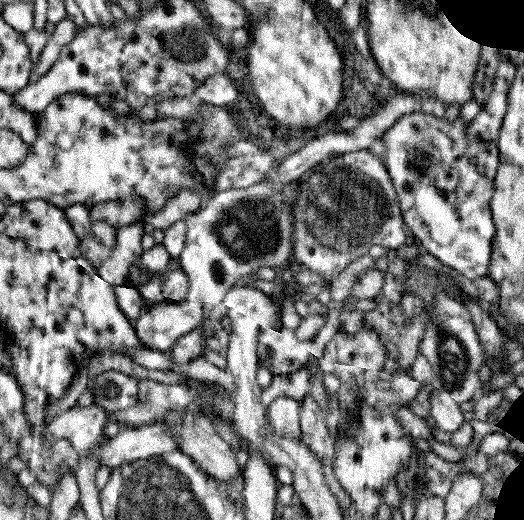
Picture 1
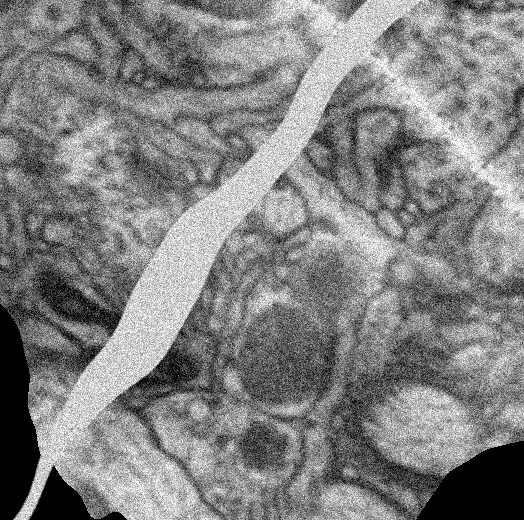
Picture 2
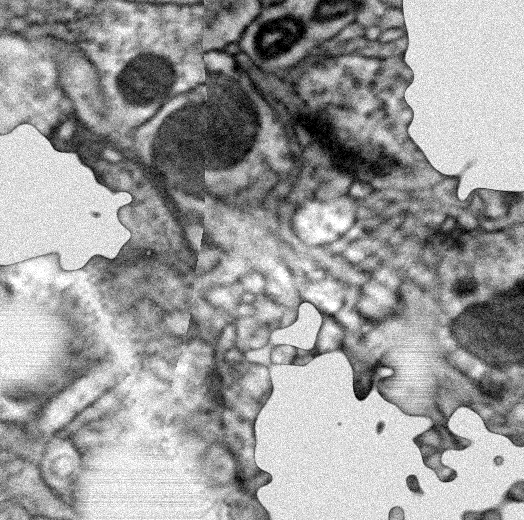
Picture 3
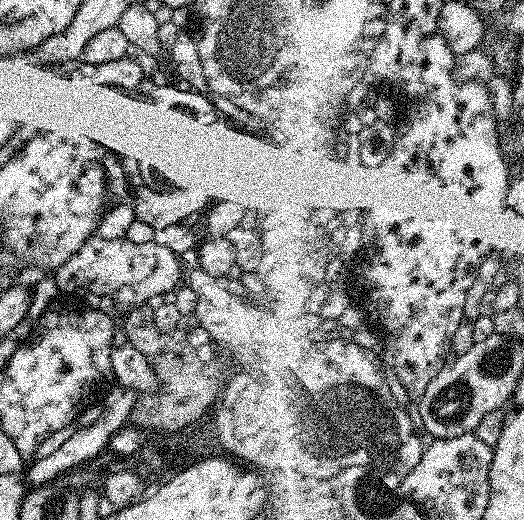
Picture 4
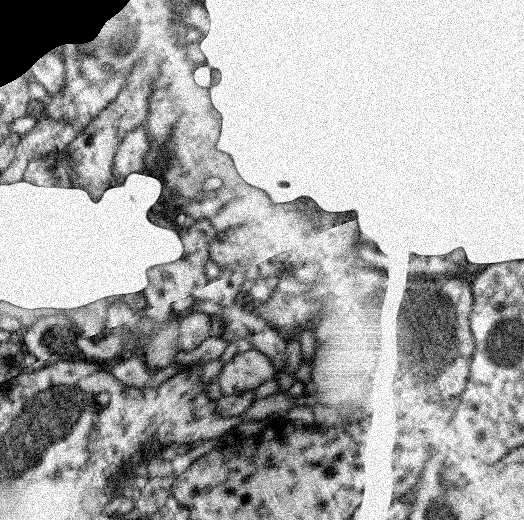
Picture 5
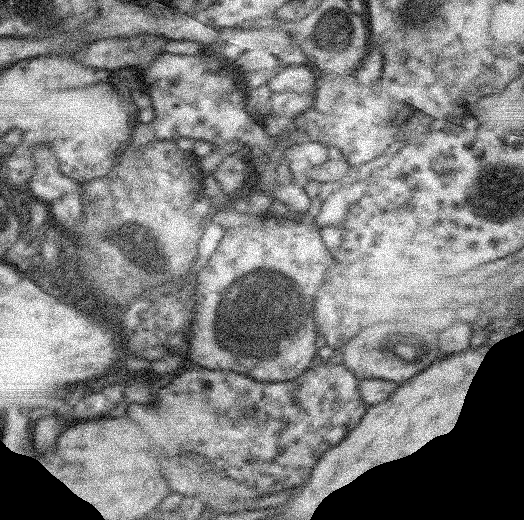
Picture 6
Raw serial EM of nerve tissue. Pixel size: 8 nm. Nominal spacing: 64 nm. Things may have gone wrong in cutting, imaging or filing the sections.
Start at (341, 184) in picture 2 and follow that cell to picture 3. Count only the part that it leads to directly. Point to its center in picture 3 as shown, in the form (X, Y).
(325, 296)

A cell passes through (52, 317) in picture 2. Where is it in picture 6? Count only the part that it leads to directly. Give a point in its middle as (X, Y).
(398, 352)

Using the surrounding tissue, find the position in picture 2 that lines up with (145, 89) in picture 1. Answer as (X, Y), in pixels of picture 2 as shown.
(521, 316)

